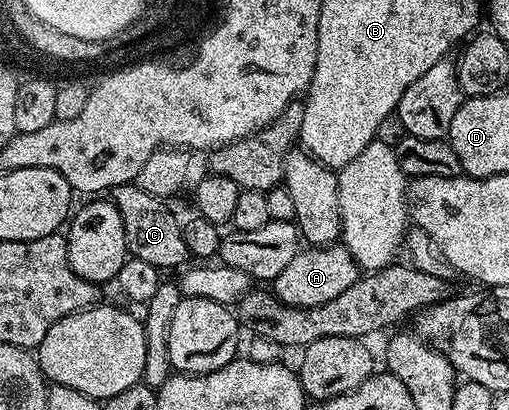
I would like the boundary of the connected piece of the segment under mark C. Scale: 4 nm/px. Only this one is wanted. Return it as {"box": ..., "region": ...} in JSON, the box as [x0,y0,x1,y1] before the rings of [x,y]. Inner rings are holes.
{"box":[110,182,189,269],"region":[[[135,182],[112,188],[110,198],[118,213],[122,213],[122,229],[126,233],[126,245],[131,258],[147,261],[149,265],[161,269],[179,268],[189,262],[181,220],[176,220],[175,213],[167,207],[169,204],[163,198],[146,193]]]}

